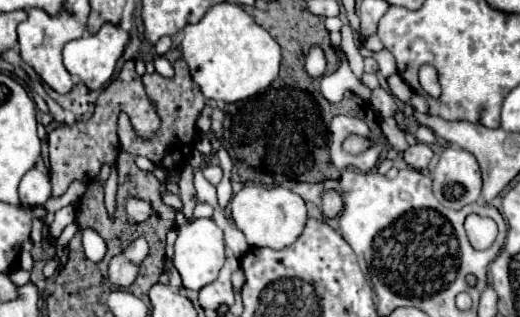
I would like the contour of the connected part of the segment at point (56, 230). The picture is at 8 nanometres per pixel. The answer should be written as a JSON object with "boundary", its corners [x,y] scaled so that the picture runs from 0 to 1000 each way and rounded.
{"boundary":[[[129,647],[129,653],[121,653],[121,659],[113,659],[113,666],[106,672],[106,697],[102,697],[102,710],[94,716],[94,735],[98,735],[102,748],[113,748],[117,729],[121,729],[133,703],[140,703],[140,697],[144,697],[144,647]]]}

